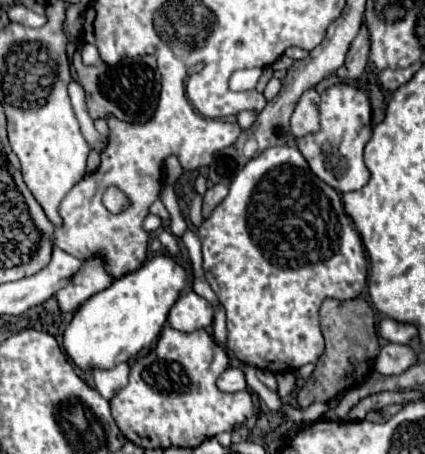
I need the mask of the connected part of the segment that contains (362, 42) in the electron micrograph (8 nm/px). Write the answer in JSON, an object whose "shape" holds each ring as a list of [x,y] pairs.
{"shape":[[[364,23],[358,37],[352,41],[352,47],[346,55],[344,65],[336,71],[336,75],[340,79],[358,79],[368,63],[368,55],[370,55],[370,33]]]}

